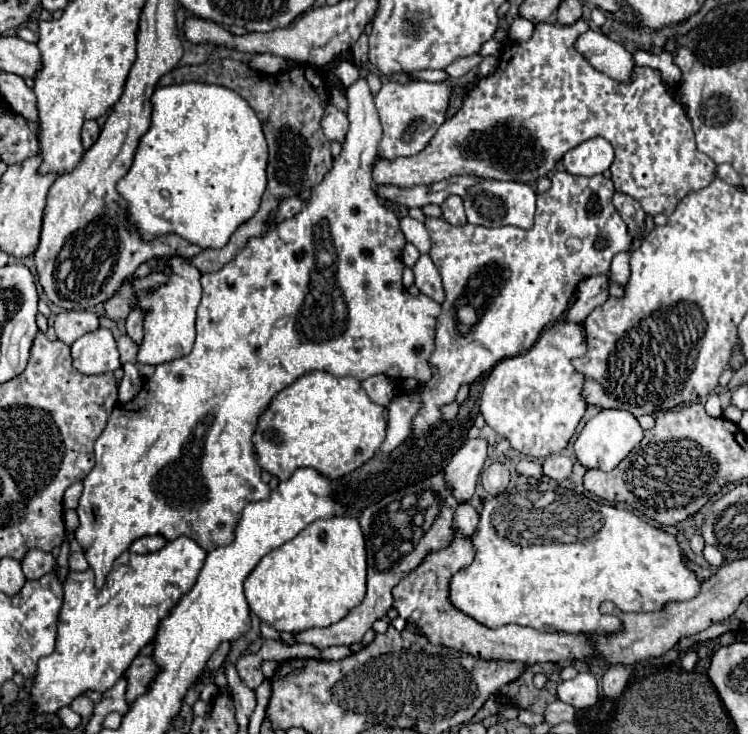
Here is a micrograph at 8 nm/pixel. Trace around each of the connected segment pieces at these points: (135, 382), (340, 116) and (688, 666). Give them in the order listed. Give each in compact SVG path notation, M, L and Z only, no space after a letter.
M126 362L122 366L122 370L124 370L124 378L122 378L122 384L120 384L120 390L118 390L118 402L126 404L140 392L142 380L138 376L138 364Z
M328 104L326 114L322 118L322 130L330 142L344 142L348 130L348 118L336 106Z
M688 650L688 652L684 652L684 654L682 654L682 658L680 658L679 661L679 666L682 670L692 671L698 661L699 656L697 652L694 652L694 650Z

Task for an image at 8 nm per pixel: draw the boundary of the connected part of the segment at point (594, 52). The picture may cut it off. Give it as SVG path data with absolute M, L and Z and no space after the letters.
M588 28L574 42L574 48L600 72L618 82L628 82L634 60L632 54L618 42L612 42L602 32Z

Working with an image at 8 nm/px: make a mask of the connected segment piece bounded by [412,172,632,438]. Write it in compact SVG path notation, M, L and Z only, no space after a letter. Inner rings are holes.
M554 172L550 180L551 188L545 193L538 194L536 222L530 230L520 230L512 226L502 226L502 228L484 228L472 224L450 226L444 218L426 216L424 226L432 240L432 248L430 248L432 260L440 270L446 298L442 302L442 312L438 316L438 326L436 326L436 350L430 358L430 362L438 370L430 382L420 386L424 406L420 408L412 424L414 438L430 434L440 424L440 408L456 400L456 392L462 384L474 382L486 370L496 366L500 360L530 350L532 344L538 340L540 332L548 324L554 324L562 318L578 282L594 274L606 274L614 254L630 248L632 238L626 230L626 222L620 218L620 214L612 204L616 190L610 178L602 174L586 178L586 176L572 176L568 172ZM460 304L472 304L472 308L476 308L478 314L476 324L470 326L470 334L466 336L464 336L464 324L460 324L456 316Z

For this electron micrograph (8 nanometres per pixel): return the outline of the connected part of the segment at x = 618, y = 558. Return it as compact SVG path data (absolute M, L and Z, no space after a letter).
M552 480L546 482L532 482L532 484L520 484L514 488L508 488L506 492L494 496L492 500L488 500L484 504L484 510L480 512L480 522L478 528L472 536L472 544L474 544L474 562L468 568L458 570L452 578L450 578L450 590L448 590L448 598L452 602L454 608L458 608L460 612L468 614L470 618L478 620L480 624L488 626L488 628L498 628L504 624L520 624L520 626L532 626L536 630L542 632L574 632L574 634L610 634L622 628L622 622L616 614L602 614L600 612L600 604L604 600L612 602L614 606L618 606L618 610L622 612L654 612L660 610L666 602L674 602L674 600L692 600L698 592L700 592L700 582L696 580L696 576L682 564L682 550L676 542L674 536L662 532L660 528L650 526L648 522L640 520L634 512L628 512L624 508L616 508L610 504L600 504L588 496L582 496L574 490L566 490L558 484L552 484Z

